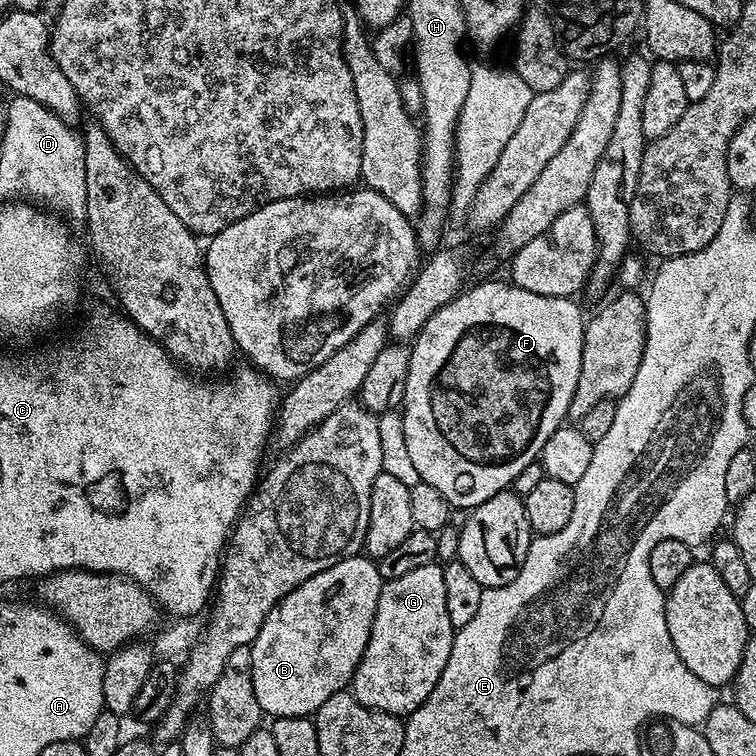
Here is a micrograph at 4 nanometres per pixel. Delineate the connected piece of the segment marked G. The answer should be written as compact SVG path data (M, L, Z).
M439 563L418 566L418 570L410 570L410 574L402 574L402 578L384 581L382 594L378 594L378 610L374 614L374 626L370 630L370 640L366 642L366 650L352 675L350 685L352 695L358 698L358 702L362 702L362 706L370 706L374 710L385 712L391 716L401 718L411 716L414 710L418 710L418 706L422 706L422 702L426 702L426 698L430 698L434 686L438 686L438 678L442 678L442 670L446 670L446 662L450 659L453 635L454 629L450 622L450 613L446 610L446 578L444 577L443 567Z

